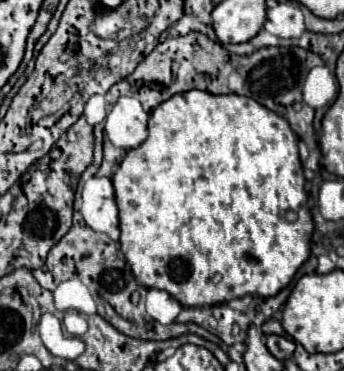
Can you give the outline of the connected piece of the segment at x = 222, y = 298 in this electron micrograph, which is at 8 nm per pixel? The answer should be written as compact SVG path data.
M190 90L172 96L170 100L162 102L158 108L150 112L146 142L134 150L128 150L112 182L116 190L116 204L120 210L120 250L124 252L136 280L148 288L166 290L182 306L216 306L242 296L262 296L262 298L276 296L282 288L290 284L298 268L310 256L314 222L308 210L308 196L304 190L306 178L298 156L298 138L292 132L286 118L278 116L276 112L268 110L266 106L258 104L252 98L238 94L214 96L200 90Z

